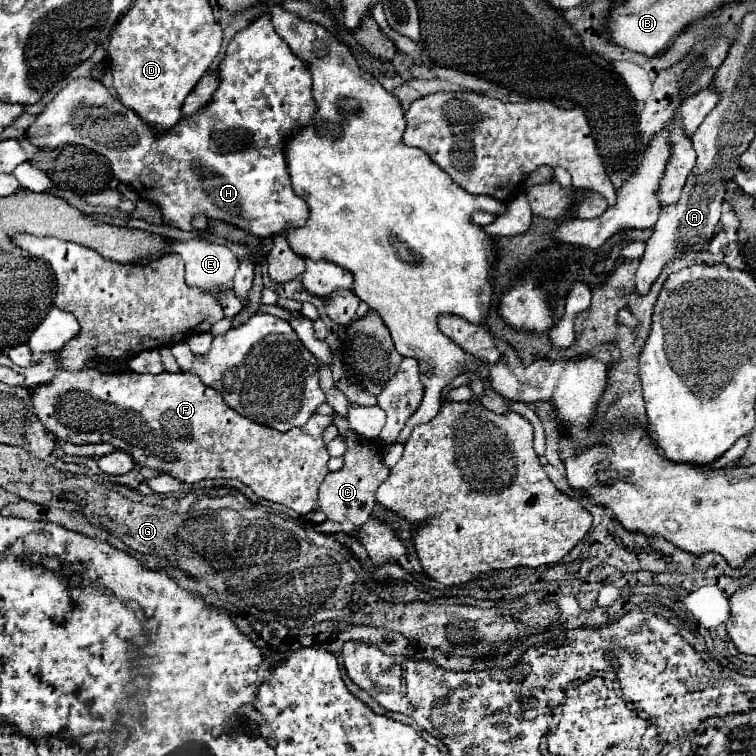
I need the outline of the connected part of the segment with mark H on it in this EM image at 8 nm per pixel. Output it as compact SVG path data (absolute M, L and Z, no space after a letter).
M264 14L234 36L218 72L222 82L214 92L212 102L198 114L186 116L190 120L174 126L170 134L150 134L150 130L142 126L140 118L132 110L126 110L126 106L122 106L122 102L114 98L102 82L76 78L56 94L42 114L36 116L26 130L26 138L42 150L78 144L106 156L112 166L112 174L120 182L134 186L142 198L160 206L164 222L180 230L190 230L190 222L198 214L230 222L258 238L280 234L286 224L300 226L308 218L308 206L292 190L284 158L284 142L296 128L304 126L316 110L310 92L312 74L308 72L308 66L290 52L286 42L274 32L270 16Z

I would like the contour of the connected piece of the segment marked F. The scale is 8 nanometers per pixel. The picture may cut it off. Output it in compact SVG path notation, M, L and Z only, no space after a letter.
M60 370L52 382L48 384L42 384L38 388L34 388L34 394L32 394L32 400L34 400L34 406L36 406L36 414L38 418L42 418L42 424L46 424L46 430L50 430L58 440L62 442L72 442L72 444L102 444L102 442L108 442L112 444L116 450L126 450L132 460L140 466L146 466L146 468L152 468L156 472L166 472L174 478L178 478L180 482L188 482L188 484L194 484L194 482L200 482L200 480L220 480L220 478L236 478L240 480L242 484L246 484L248 488L252 488L252 492L258 496L258 498L264 498L264 500L270 500L270 502L278 502L278 504L284 504L292 510L296 510L298 514L308 514L312 510L318 508L318 488L320 484L324 482L326 474L328 474L328 450L326 450L326 444L322 440L322 432L332 424L332 416L326 416L326 414L318 414L314 412L312 418L300 426L300 428L292 428L288 432L278 432L274 428L268 428L268 426L262 426L262 424L256 424L244 416L240 416L238 412L234 412L230 406L226 406L226 402L222 400L222 396L216 392L216 390L210 390L208 386L204 386L200 382L200 378L196 374L190 374L190 372L162 372L158 376L154 374L138 374L134 370L124 370L124 372L98 372L98 370L82 370L82 372L70 372L70 370Z

